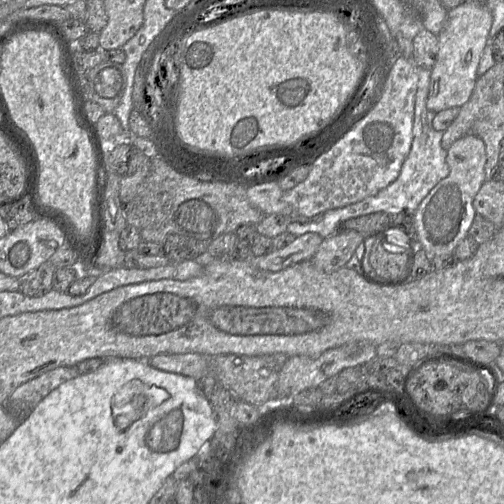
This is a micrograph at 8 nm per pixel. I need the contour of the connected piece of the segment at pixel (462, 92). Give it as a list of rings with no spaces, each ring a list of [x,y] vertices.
[[[463,2],[448,10],[443,29],[438,35],[437,61],[431,69],[427,108],[435,113],[465,104],[478,79],[477,69],[487,45],[493,17],[486,6]]]

